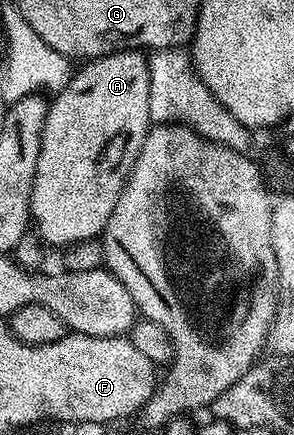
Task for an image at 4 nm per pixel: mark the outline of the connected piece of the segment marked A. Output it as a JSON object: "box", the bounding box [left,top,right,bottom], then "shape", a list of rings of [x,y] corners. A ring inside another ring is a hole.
{"box":[29,49,149,248],"shape":[[[140,49],[116,50],[102,58],[86,61],[69,83],[49,102],[47,120],[41,133],[41,151],[35,168],[33,191],[29,201],[31,226],[46,247],[68,248],[96,239],[105,229],[115,200],[125,183],[125,175],[149,134],[147,108],[149,95],[149,59]]]}

